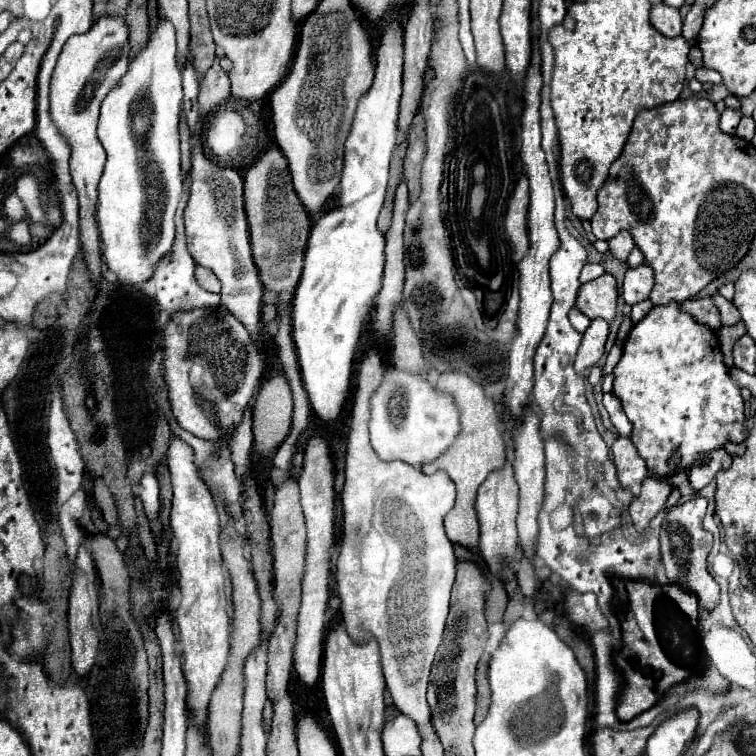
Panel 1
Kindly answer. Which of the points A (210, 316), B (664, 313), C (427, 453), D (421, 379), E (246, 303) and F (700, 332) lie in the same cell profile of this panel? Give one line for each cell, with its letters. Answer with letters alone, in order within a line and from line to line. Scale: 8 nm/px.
A
B F
C D
E

